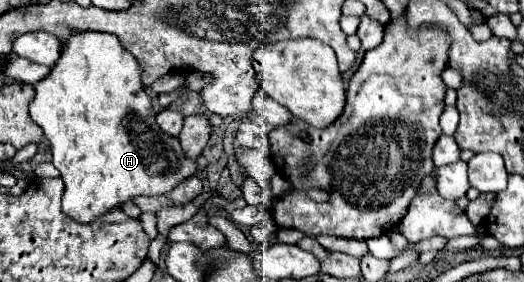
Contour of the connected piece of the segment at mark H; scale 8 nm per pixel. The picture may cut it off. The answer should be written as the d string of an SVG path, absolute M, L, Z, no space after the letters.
M73 32L69 34L67 40L61 40L61 56L59 60L51 66L51 72L39 80L35 86L35 96L29 104L29 114L33 118L33 122L37 122L45 134L45 138L49 140L51 146L51 154L53 154L53 166L61 172L61 178L65 182L65 194L63 194L63 210L65 214L69 214L73 220L77 222L93 222L97 220L101 214L105 214L107 210L119 206L125 200L131 200L133 196L159 196L169 192L173 186L177 186L177 182L189 178L195 174L197 164L193 160L187 160L181 154L181 146L179 140L173 136L165 136L165 132L161 132L161 128L155 124L155 112L151 108L151 98L147 96L143 84L141 84L141 66L137 62L137 58L133 58L133 54L129 54L117 36L113 34L105 34L105 32Z

